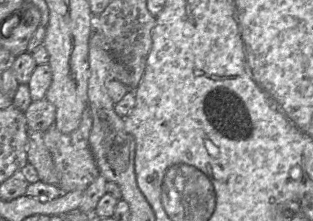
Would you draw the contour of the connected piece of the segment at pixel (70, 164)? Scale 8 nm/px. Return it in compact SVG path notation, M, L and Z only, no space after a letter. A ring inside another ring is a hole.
M89 105L82 114L79 127L69 134L60 132L55 125L51 125L44 133L44 144L52 156L56 174L59 179L58 187L63 193L84 191L99 176L93 154L89 146L89 136L92 128L92 115Z

